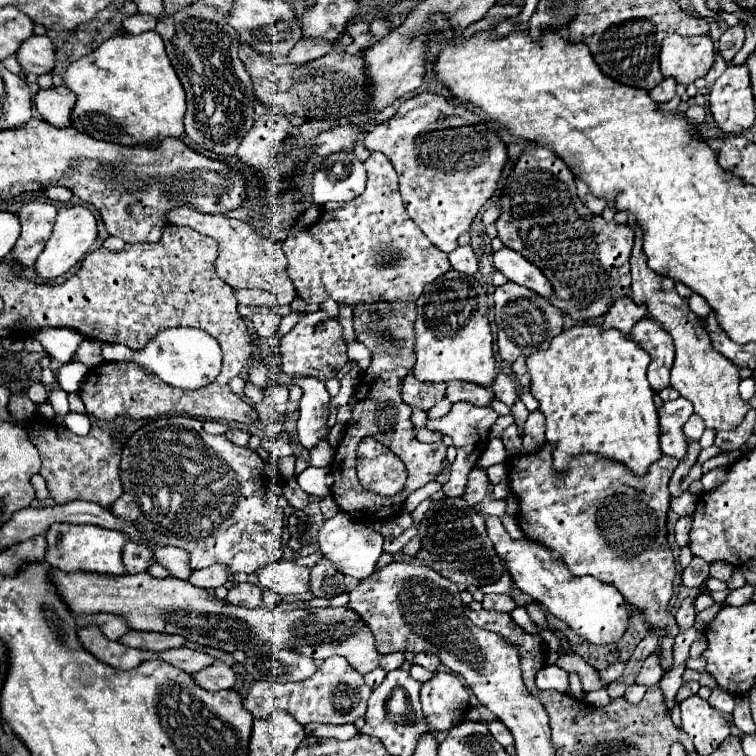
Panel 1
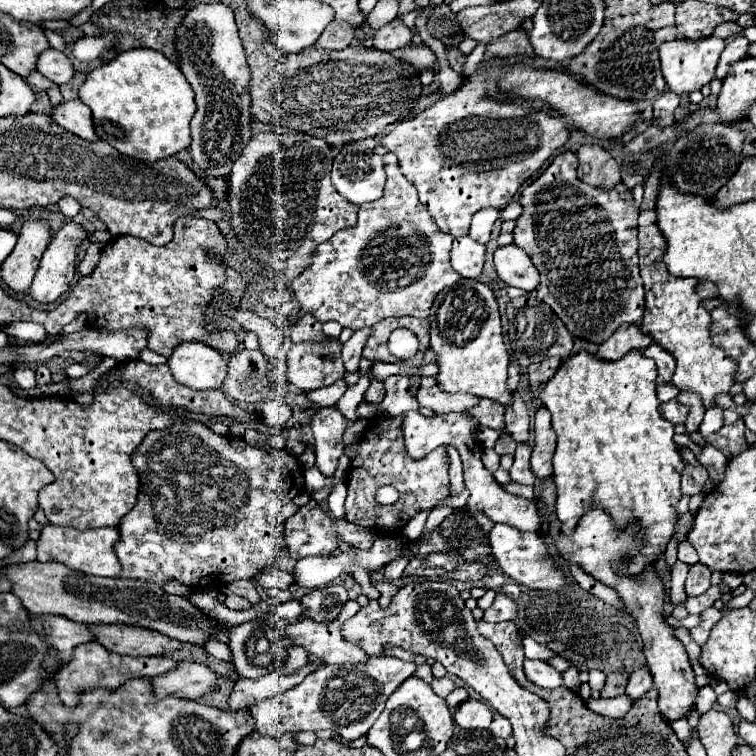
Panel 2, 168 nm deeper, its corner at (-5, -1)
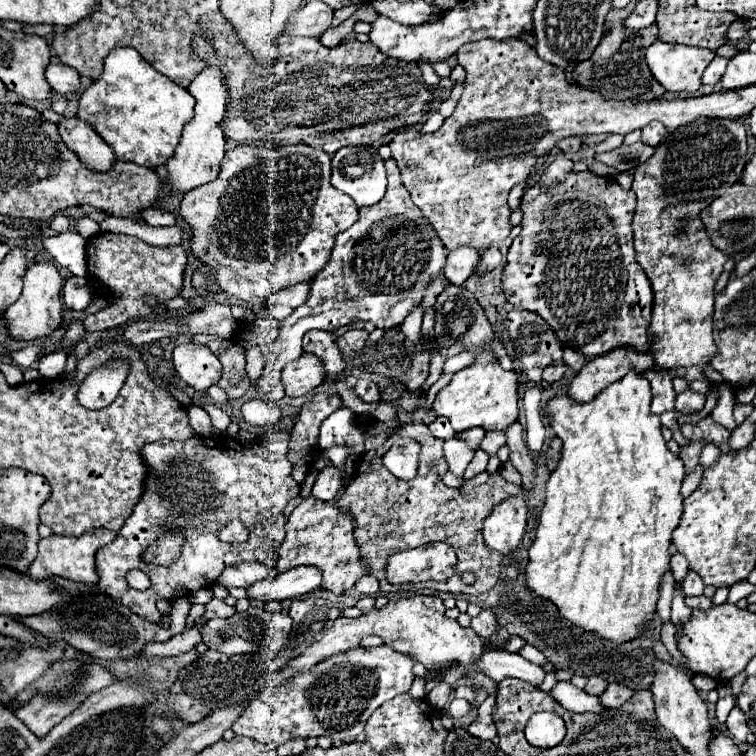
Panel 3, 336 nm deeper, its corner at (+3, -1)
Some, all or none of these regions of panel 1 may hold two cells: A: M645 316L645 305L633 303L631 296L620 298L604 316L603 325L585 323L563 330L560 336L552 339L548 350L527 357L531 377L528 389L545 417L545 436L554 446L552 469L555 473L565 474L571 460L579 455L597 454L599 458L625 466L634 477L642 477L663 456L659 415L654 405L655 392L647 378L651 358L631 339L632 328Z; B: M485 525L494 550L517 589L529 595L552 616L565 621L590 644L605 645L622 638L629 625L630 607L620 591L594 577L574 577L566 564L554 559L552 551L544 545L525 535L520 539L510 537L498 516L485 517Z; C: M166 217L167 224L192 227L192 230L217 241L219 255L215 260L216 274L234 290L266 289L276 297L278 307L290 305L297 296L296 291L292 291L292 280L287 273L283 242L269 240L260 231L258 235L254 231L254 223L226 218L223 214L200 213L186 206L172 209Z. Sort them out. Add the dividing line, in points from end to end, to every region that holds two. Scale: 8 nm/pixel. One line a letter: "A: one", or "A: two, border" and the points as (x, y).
A: two, border (600, 326), (604, 329), (617, 329), (621, 333), (630, 336)
B: one
C: one

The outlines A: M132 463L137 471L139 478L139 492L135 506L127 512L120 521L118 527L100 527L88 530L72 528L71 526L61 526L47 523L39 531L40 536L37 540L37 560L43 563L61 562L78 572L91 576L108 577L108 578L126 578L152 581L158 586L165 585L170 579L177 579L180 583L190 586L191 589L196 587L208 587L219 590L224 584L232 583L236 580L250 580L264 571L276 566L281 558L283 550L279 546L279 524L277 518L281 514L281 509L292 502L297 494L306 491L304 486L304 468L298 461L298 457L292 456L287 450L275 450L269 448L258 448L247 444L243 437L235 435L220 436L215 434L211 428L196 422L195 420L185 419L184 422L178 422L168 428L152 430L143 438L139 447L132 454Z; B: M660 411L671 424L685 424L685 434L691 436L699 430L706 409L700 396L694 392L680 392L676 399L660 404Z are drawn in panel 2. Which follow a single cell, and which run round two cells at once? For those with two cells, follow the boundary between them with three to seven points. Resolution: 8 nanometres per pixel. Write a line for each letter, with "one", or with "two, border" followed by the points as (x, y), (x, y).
A: two, border (118, 527), (120, 537), (114, 546), (114, 551), (121, 566), (120, 576)
B: two, border (675, 399), (684, 403), (689, 408), (684, 423)

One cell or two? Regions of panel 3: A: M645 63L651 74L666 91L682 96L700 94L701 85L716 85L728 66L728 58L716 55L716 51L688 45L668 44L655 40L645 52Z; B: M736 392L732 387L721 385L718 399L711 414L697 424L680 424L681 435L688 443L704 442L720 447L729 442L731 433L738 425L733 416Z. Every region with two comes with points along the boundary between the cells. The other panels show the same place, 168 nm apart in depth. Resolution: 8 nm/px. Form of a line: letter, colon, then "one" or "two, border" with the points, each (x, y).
A: two, border (716, 55), (702, 72), (702, 83)
B: two, border (710, 415), (713, 420), (720, 423), (730, 433)

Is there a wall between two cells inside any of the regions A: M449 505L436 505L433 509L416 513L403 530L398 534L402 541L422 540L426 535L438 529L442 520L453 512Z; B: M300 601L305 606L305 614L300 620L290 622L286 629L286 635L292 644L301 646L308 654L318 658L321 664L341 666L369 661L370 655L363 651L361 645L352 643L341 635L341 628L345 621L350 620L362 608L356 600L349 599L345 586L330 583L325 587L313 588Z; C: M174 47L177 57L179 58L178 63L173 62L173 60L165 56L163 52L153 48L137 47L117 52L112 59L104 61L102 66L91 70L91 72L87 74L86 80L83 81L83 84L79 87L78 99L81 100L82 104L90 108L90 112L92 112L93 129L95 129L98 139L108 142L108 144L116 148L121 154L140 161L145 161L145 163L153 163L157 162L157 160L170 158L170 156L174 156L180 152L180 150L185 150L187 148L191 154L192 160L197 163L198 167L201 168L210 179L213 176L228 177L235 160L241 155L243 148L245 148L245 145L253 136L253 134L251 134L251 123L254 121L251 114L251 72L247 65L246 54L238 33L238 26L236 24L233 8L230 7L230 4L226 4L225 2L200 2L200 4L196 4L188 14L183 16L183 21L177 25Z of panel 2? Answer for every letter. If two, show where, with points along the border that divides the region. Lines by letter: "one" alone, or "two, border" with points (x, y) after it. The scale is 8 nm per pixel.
A: two, border (430, 509), (419, 536), (420, 539)
B: two, border (350, 599), (342, 606), (337, 615), (330, 620), (322, 622), (306, 616), (303, 617)
C: two, border (178, 63), (195, 102), (189, 123), (191, 140), (188, 148)

